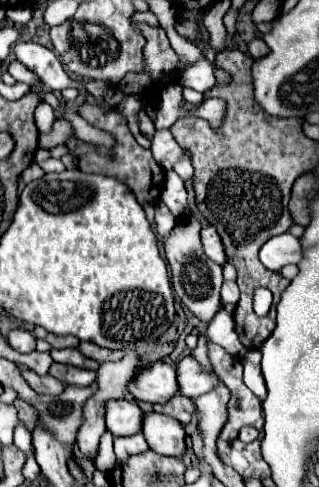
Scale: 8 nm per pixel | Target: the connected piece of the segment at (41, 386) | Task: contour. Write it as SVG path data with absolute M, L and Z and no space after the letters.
M22 368L22 376L26 378L26 382L38 392L38 394L48 394L48 396L58 396L64 390L64 384L58 382L56 378L52 378L50 374L46 376L38 376L28 368Z

